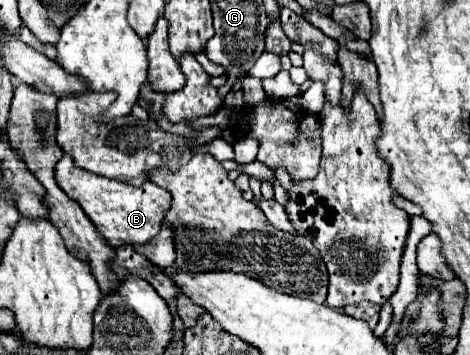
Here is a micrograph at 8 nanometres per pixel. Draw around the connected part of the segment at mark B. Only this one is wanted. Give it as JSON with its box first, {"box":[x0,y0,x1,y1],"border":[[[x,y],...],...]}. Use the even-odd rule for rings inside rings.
{"box":[56,154,172,248],"border":[[[64,154],[64,158],[60,158],[60,162],[56,164],[56,182],[60,182],[60,188],[70,198],[76,198],[76,202],[80,202],[82,210],[88,214],[88,218],[92,218],[98,234],[112,248],[120,248],[124,244],[148,244],[152,236],[158,234],[164,214],[168,212],[172,202],[172,194],[150,180],[146,180],[138,188],[118,180],[108,180],[88,170],[76,168],[68,154]]]}

